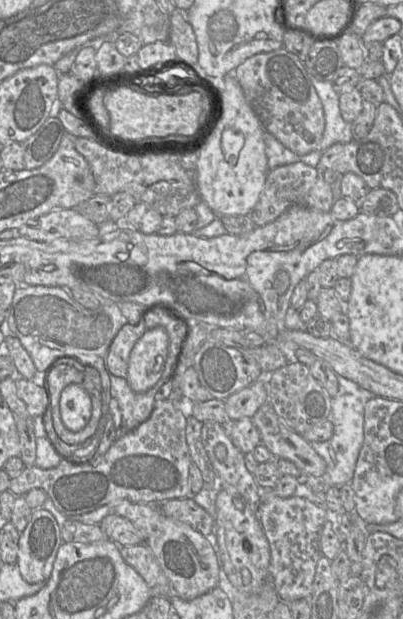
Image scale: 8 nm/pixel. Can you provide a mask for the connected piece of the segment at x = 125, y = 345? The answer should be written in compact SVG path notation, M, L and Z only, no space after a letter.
M139 321L135 325L126 323L120 328L105 356L108 376L111 373L117 377L126 377L131 350L146 330L143 321Z

